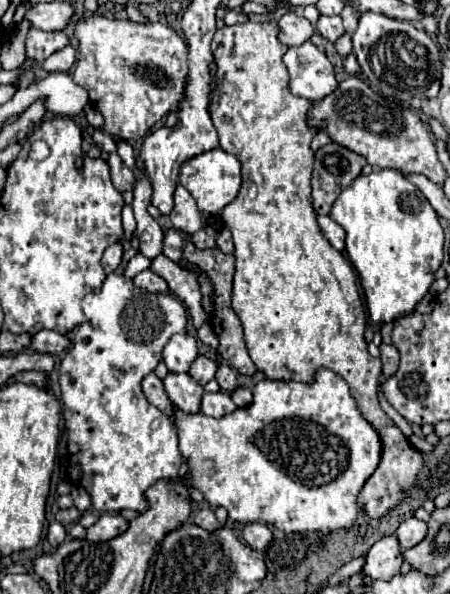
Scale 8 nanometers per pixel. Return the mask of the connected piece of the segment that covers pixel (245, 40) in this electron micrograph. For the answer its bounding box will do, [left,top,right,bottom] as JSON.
[214,20,426,518]

